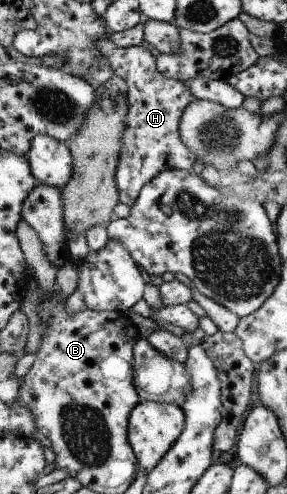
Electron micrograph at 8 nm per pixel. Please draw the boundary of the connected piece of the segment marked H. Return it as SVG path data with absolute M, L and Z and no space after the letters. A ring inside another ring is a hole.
M108 36L96 42L96 48L106 57L115 75L120 76L127 85L128 116L126 128L122 132L122 150L116 168L115 182L118 188L119 203L132 207L140 190L158 172L177 165L179 170L195 170L200 166L190 148L182 143L179 124L186 106L196 100L183 81L165 78L158 73L156 57L141 45L118 48Z

